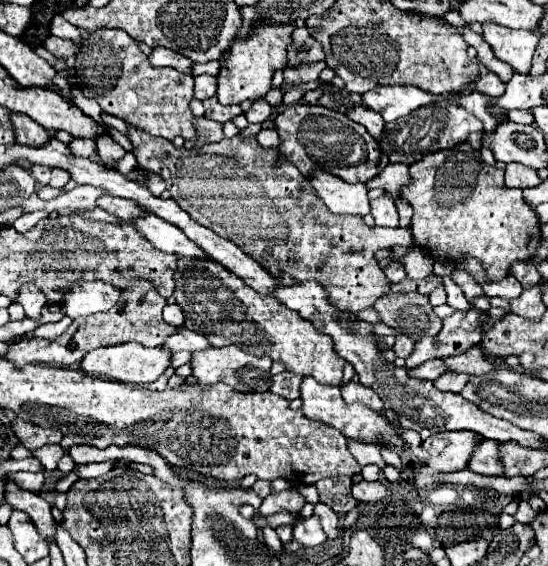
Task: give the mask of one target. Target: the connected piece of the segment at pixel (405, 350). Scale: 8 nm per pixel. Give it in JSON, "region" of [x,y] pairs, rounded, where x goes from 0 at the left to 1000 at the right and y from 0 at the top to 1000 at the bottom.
{"region":[[[728,592],[724,595],[724,602],[721,602],[721,610],[717,610],[717,617],[721,617],[721,624],[724,624],[724,631],[746,631],[750,627],[750,620],[754,620],[754,599],[743,599],[739,592]]]}

